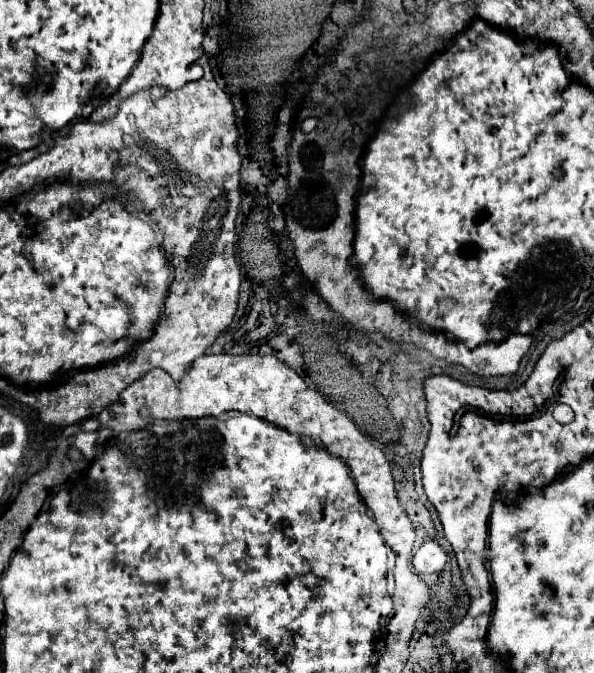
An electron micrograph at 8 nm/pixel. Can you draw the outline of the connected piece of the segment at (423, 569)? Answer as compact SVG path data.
M425 543L425 545L421 545L417 549L417 553L413 555L413 567L421 575L439 573L445 567L445 561L447 561L447 553L437 543Z

